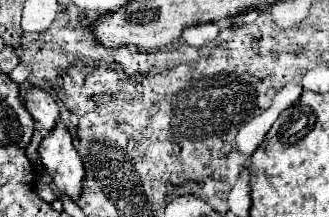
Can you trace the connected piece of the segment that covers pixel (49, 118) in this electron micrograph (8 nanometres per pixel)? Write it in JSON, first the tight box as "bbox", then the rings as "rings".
{"bbox":[26,88,60,132],"rings":[[[30,88],[30,94],[26,96],[26,100],[28,100],[28,112],[32,114],[32,118],[50,132],[60,120],[60,108],[54,102],[54,98],[40,88]]]}

